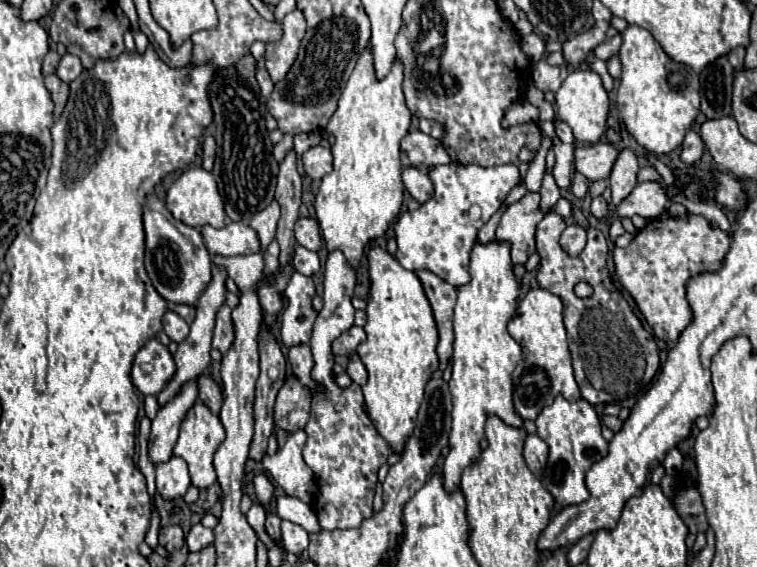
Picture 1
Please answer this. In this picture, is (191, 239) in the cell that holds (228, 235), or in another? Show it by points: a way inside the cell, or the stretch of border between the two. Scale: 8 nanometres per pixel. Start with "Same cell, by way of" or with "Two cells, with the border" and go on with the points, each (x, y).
Two cells, with the border (199, 228), (206, 249), (212, 256)

